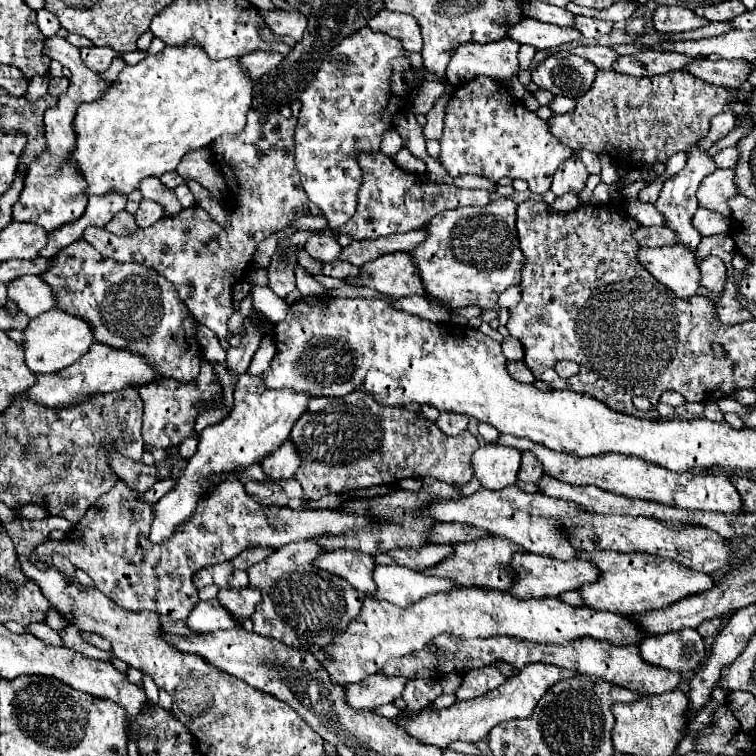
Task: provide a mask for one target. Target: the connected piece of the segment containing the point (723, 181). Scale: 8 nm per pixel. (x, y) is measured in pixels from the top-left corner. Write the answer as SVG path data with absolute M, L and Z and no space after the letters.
M716 169L712 175L704 177L704 181L698 187L698 203L706 209L712 209L716 213L722 213L724 217L730 217L730 209L726 201L734 195L738 195L738 187L734 183L736 171L734 169Z

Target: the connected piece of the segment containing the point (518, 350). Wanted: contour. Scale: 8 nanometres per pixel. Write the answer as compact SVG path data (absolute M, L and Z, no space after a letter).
M512 335L504 337L502 341L502 351L506 355L508 361L524 361L524 347L518 339L514 339Z

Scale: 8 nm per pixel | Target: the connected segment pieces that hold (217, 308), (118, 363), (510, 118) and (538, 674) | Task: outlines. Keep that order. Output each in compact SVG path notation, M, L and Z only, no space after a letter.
M252 109L244 133L224 135L212 143L226 181L226 201L230 207L228 225L216 223L202 207L190 207L194 209L192 217L196 217L196 225L186 225L184 217L176 215L126 237L118 237L108 229L88 227L82 239L104 253L104 257L122 263L142 263L156 269L162 277L168 277L196 321L214 331L218 339L226 339L228 319L234 313L232 287L240 283L252 267L258 245L302 215L322 215L320 207L308 201L300 185L300 175L296 173L294 129L296 117L286 119L280 111L258 113Z
M96 343L88 351L88 357L82 357L80 361L76 361L76 365L70 365L68 369L60 369L56 373L38 375L36 385L32 385L32 389L28 389L28 393L22 393L18 399L34 399L48 407L72 407L76 401L80 401L86 395L92 395L98 391L106 393L106 391L136 387L156 377L158 377L158 371L144 355L132 353L130 349L116 349L104 343Z
M474 77L456 87L446 103L444 135L440 143L440 163L452 177L466 173L482 175L496 183L500 177L524 179L532 193L546 193L558 165L574 151L560 143L534 111L524 101L510 95L510 91L490 77Z
M528 663L526 667L520 669L520 673L512 679L508 679L504 685L500 685L498 689L486 693L484 697L476 697L470 701L462 701L462 703L454 703L448 709L440 709L440 711L420 711L412 717L408 717L406 721L396 719L398 725L402 725L412 737L416 737L422 743L428 745L436 745L436 747L446 747L452 741L468 741L468 743L476 743L480 739L484 739L490 729L502 721L510 721L510 719L526 719L532 709L538 705L540 697L546 693L546 689L550 689L554 683L558 683L560 679L570 679L570 677L578 677L578 671L572 669L560 669L556 665L544 665L544 663Z

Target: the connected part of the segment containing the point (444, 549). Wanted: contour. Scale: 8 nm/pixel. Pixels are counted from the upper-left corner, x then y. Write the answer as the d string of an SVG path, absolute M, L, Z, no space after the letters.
M426 545L420 549L390 549L388 553L376 555L374 561L378 565L402 565L414 571L424 571L440 561L448 559L454 555L452 545Z

